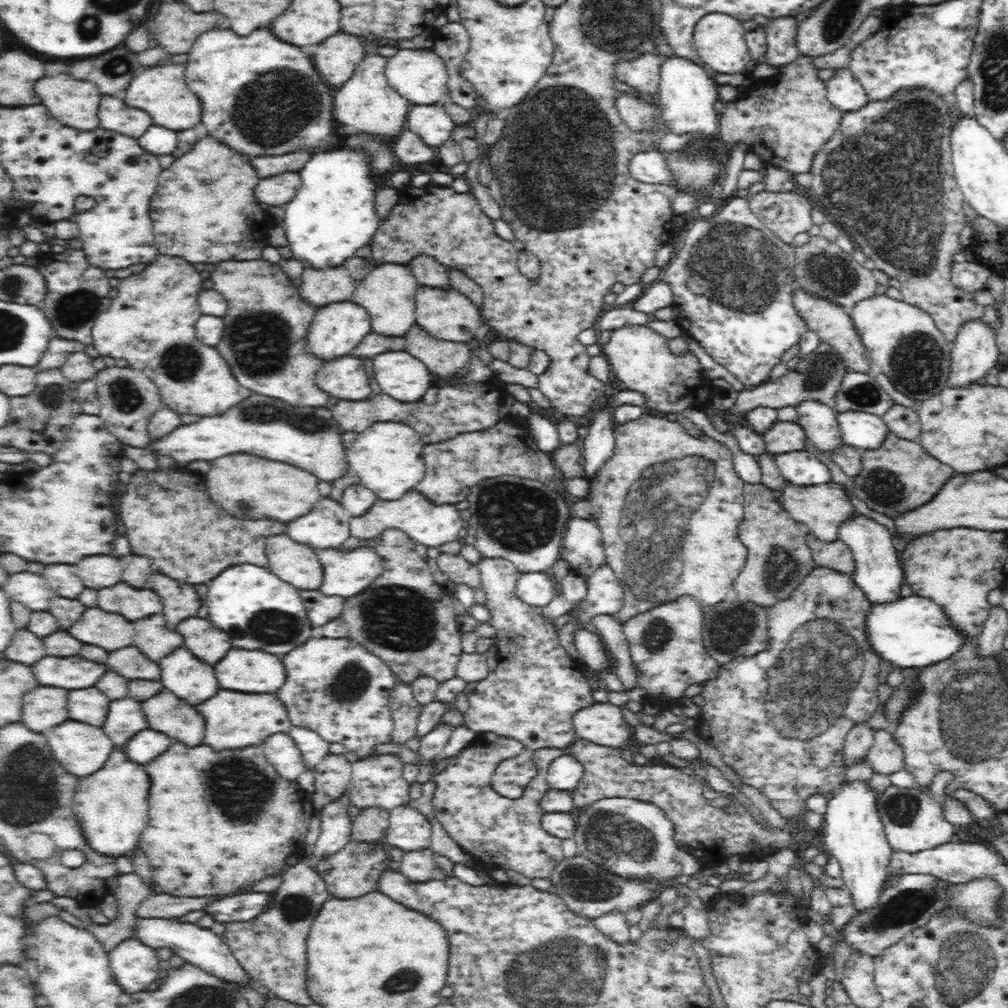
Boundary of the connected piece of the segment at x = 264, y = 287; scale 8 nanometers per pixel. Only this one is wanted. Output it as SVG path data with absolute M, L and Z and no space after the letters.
M262 258L224 261L216 264L215 270L211 272L211 280L213 289L220 292L230 305L223 316L226 323L224 338L215 347L229 361L237 381L244 388L254 391L256 395L282 400L284 404L294 408L316 410L326 406L329 396L318 388L315 381L324 362L310 358L304 348L304 336L312 322L315 309L300 299L298 287L282 267Z

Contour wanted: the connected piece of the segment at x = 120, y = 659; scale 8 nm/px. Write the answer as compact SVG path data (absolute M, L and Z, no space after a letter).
M124 648L118 652L110 652L108 666L114 672L120 672L128 680L144 678L144 680L160 680L158 664L148 660L138 648Z

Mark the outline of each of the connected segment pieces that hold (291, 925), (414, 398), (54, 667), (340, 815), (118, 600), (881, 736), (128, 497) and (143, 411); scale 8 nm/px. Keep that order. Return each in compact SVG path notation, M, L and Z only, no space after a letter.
M297 864L287 870L276 895L277 906L273 910L266 911L252 923L228 923L222 937L230 945L241 967L266 986L272 997L305 1007L313 1003L303 986L307 958L306 932L321 905L331 897L329 885L316 868Z
M385 352L368 365L382 393L399 403L417 403L434 386L428 367L408 352Z
M46 656L34 662L30 668L38 686L54 686L54 688L66 688L66 690L90 688L104 674L104 666L92 664L80 656L74 656L74 658Z
M348 798L334 801L325 806L321 815L321 833L315 843L313 856L315 860L325 861L344 850L350 836L350 817L347 813Z
M116 584L98 592L98 606L104 612L122 614L126 620L136 622L152 614L162 614L162 600L152 590L136 590L126 584Z
M891 729L875 730L873 745L868 749L867 759L876 772L900 772L905 769L903 746L895 739Z
M172 468L146 471L136 470L130 474L126 484L126 490L118 494L116 498L116 510L118 520L124 526L124 536L130 540L132 554L150 556L154 572L170 576L180 582L190 584L206 584L222 570L236 566L236 564L262 564L266 566L266 539L270 536L285 534L286 524L274 522L274 520L236 520L228 518L224 512L220 512L214 503L210 502L208 493L204 489L204 476L192 471L177 472Z
M106 367L94 376L97 384L97 396L101 409L99 417L110 434L122 444L138 448L146 446L151 436L149 424L151 418L164 407L159 388L140 371L132 367Z

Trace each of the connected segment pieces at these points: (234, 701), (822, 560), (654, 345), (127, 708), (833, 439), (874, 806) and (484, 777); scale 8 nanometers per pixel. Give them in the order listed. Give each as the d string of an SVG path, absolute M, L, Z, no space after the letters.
M218 692L210 700L194 708L204 718L203 726L206 726L202 744L214 748L214 752L242 751L248 747L262 746L266 739L274 735L290 732L291 723L287 711L273 694L260 696L238 696L238 694L237 692Z
M809 532L805 536L805 542L818 566L834 569L836 572L849 574L854 572L855 562L852 551L843 540L838 538L824 542Z
M626 324L610 331L608 342L601 345L601 353L606 359L612 374L622 380L628 390L640 391L649 400L648 410L654 413L681 413L691 405L686 398L678 394L694 394L693 404L708 403L706 391L707 378L703 375L701 364L691 353L676 356L670 352L667 338L644 324Z
M124 698L110 702L102 730L116 746L122 746L126 740L130 740L134 736L132 730L144 730L144 728L146 728L146 718L142 716L140 704L136 700Z
M804 400L798 403L797 423L805 430L807 439L820 451L828 452L841 443L836 420L837 411L819 400Z
M850 778L837 785L836 790L827 796L826 808L822 812L821 830L827 853L839 860L842 879L851 892L853 905L858 911L866 910L874 904L889 877L886 862L893 848L887 839L881 817L880 796L870 782L862 778Z
M494 733L478 734L474 742L463 750L458 756L450 758L446 768L432 774L431 783L436 784L433 792L432 804L436 813L436 818L444 825L449 836L465 849L470 855L480 858L485 863L487 869L500 865L504 868L520 872L528 878L548 879L552 870L557 864L562 862L562 839L556 838L540 827L540 816L544 812L538 808L538 800L548 792L546 776L549 764L559 756L565 754L565 750L539 749L533 752L533 764L536 767L536 776L532 778L525 787L520 798L512 799L501 794L492 787L492 778L496 774L499 763L509 758L521 755L526 750L526 746L521 741L506 738Z

